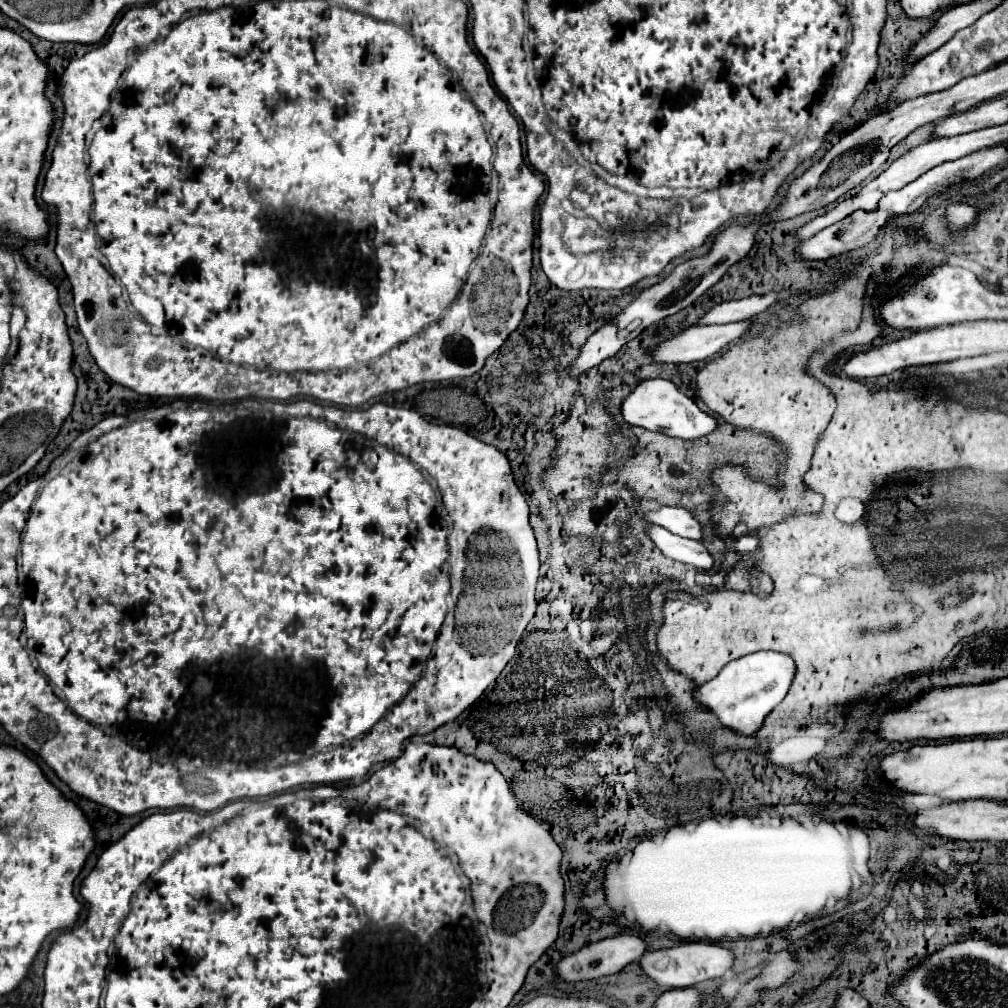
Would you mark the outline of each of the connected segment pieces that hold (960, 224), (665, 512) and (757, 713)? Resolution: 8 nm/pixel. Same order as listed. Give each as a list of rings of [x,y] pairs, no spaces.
[[[954,204],[954,206],[948,206],[946,216],[948,216],[948,228],[950,230],[962,230],[962,228],[968,228],[974,222],[978,212],[972,206]]]
[[[660,508],[656,512],[648,512],[644,514],[648,522],[658,524],[666,530],[670,530],[672,534],[680,534],[686,538],[694,538],[694,540],[704,540],[704,532],[702,532],[702,524],[696,520],[696,516],[686,510],[686,508]]]
[[[780,652],[746,654],[724,666],[724,670],[714,680],[700,686],[700,690],[694,692],[694,698],[700,704],[704,704],[710,712],[714,712],[728,728],[742,734],[752,734],[762,726],[764,718],[784,700],[792,686],[794,674],[796,666],[792,658],[788,658],[788,654]]]

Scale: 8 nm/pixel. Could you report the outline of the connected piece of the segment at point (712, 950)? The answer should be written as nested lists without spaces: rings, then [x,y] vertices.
[[[684,942],[668,950],[646,952],[640,958],[644,974],[664,988],[688,988],[710,978],[722,978],[732,968],[732,962],[734,962],[734,952],[712,942]]]

